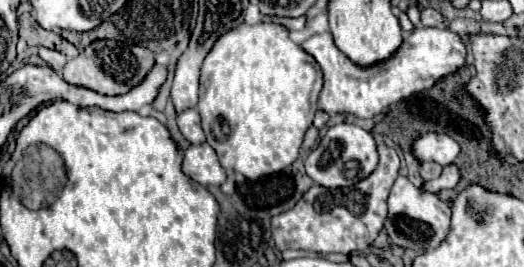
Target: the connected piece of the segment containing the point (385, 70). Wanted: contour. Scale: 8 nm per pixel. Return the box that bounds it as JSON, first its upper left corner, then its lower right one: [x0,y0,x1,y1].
[302,28,466,118]

